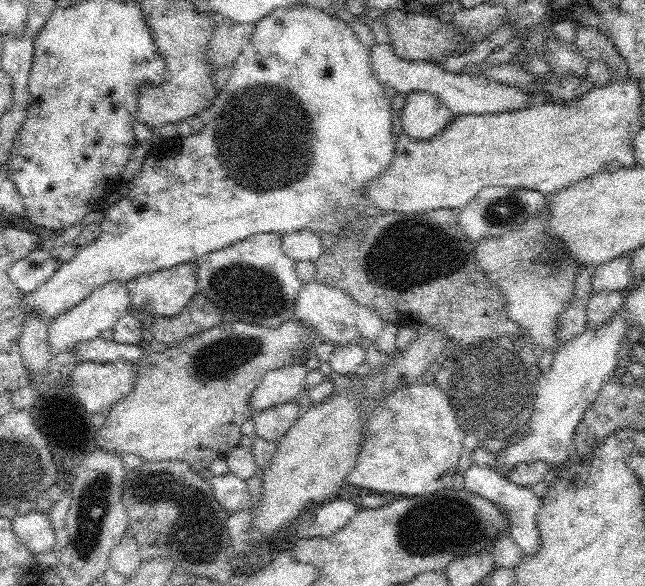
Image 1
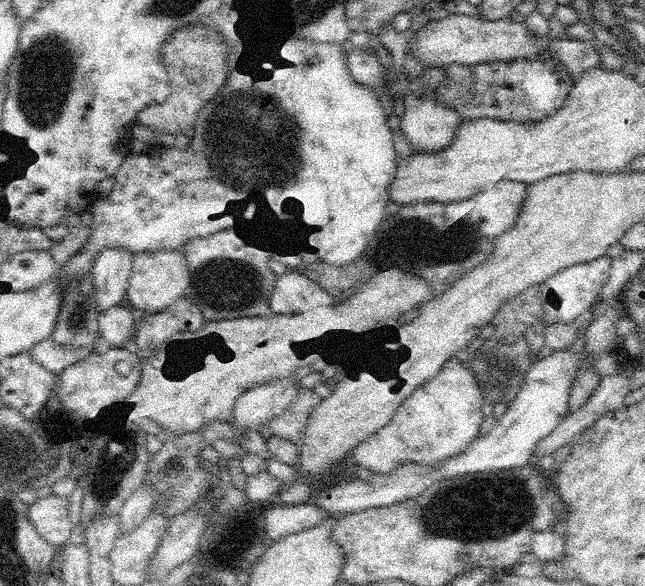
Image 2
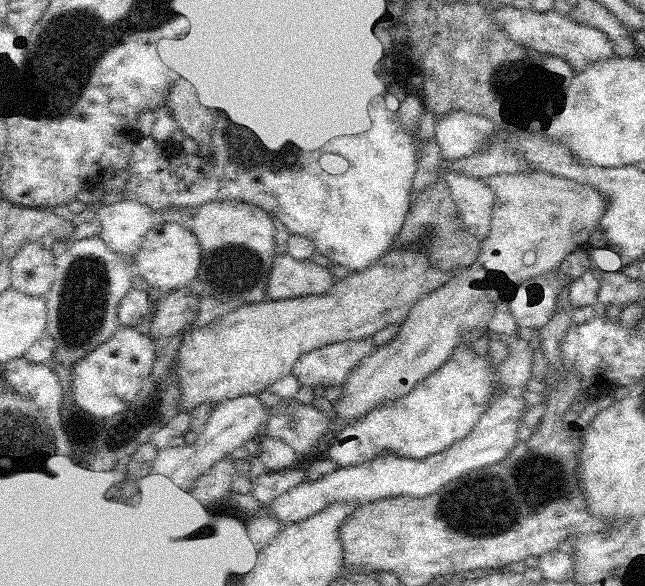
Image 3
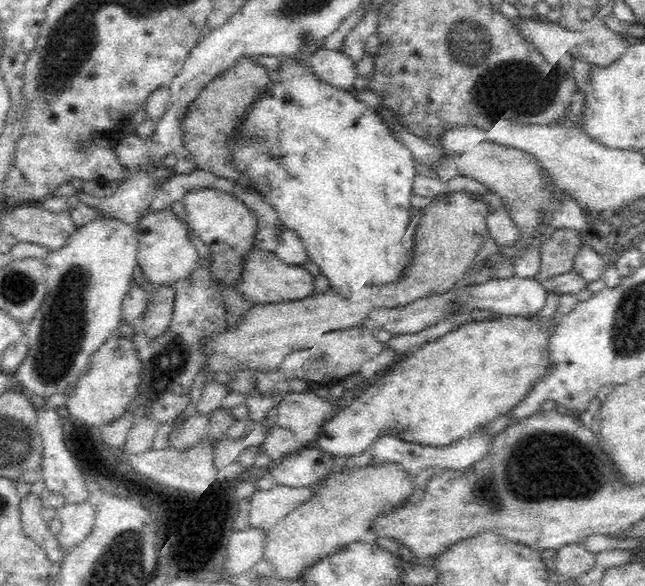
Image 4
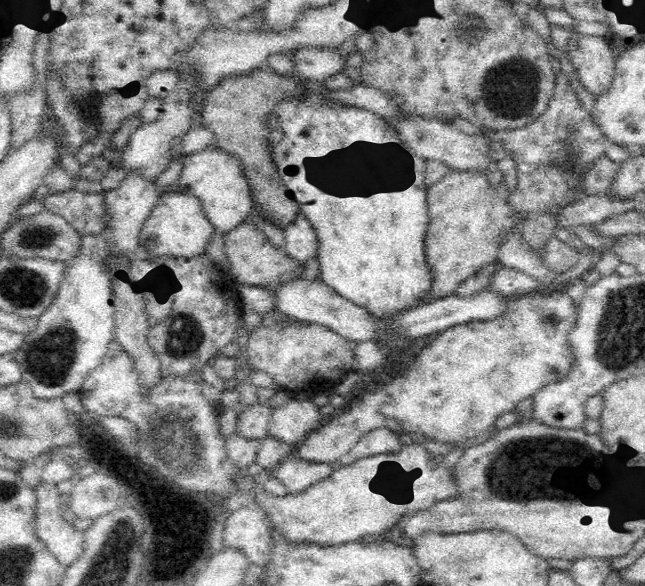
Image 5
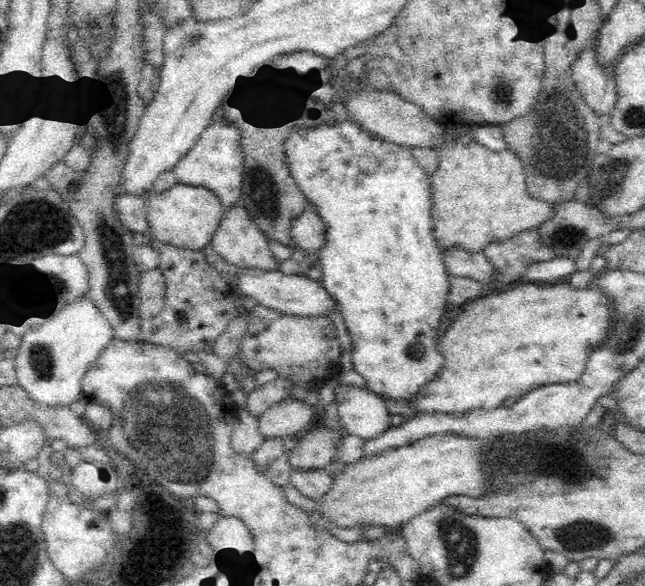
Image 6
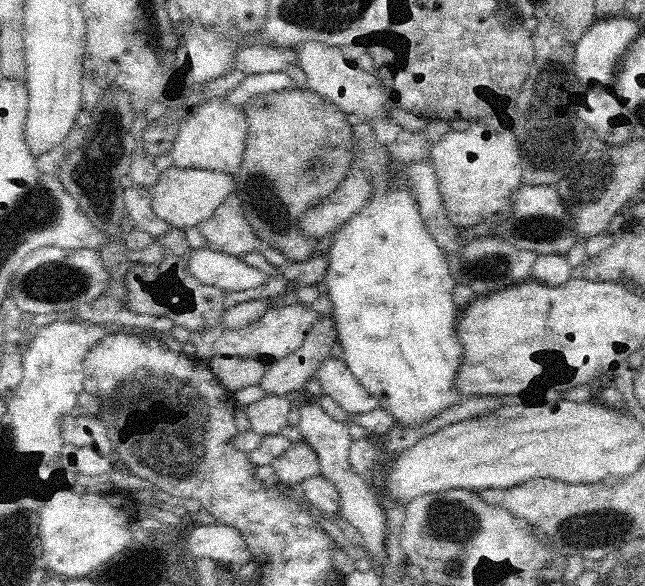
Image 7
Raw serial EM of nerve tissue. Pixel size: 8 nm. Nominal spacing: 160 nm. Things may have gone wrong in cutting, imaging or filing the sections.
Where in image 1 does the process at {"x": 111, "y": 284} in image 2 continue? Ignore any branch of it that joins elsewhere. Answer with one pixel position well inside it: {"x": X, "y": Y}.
{"x": 100, "y": 312}

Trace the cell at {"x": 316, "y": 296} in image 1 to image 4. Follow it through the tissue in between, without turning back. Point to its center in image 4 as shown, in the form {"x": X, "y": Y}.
{"x": 264, "y": 280}

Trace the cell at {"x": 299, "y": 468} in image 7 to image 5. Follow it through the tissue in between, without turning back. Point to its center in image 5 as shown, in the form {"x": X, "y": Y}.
{"x": 457, "y": 387}

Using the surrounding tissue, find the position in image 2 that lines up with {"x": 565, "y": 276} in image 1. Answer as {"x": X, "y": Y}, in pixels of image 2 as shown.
{"x": 575, "y": 270}

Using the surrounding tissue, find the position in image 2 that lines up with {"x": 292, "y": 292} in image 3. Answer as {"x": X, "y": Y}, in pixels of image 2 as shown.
{"x": 282, "y": 298}

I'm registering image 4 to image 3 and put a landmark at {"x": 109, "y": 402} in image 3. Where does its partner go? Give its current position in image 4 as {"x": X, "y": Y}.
{"x": 102, "y": 410}

